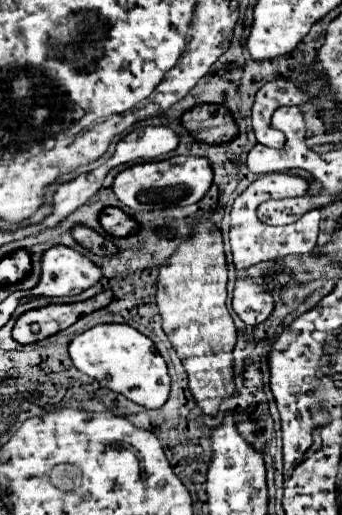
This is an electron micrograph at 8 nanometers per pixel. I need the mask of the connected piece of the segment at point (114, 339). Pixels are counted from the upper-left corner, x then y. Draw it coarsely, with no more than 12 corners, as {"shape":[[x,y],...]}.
{"shape":[[96,325],[68,353],[78,371],[146,409],[170,377],[152,339]]}

